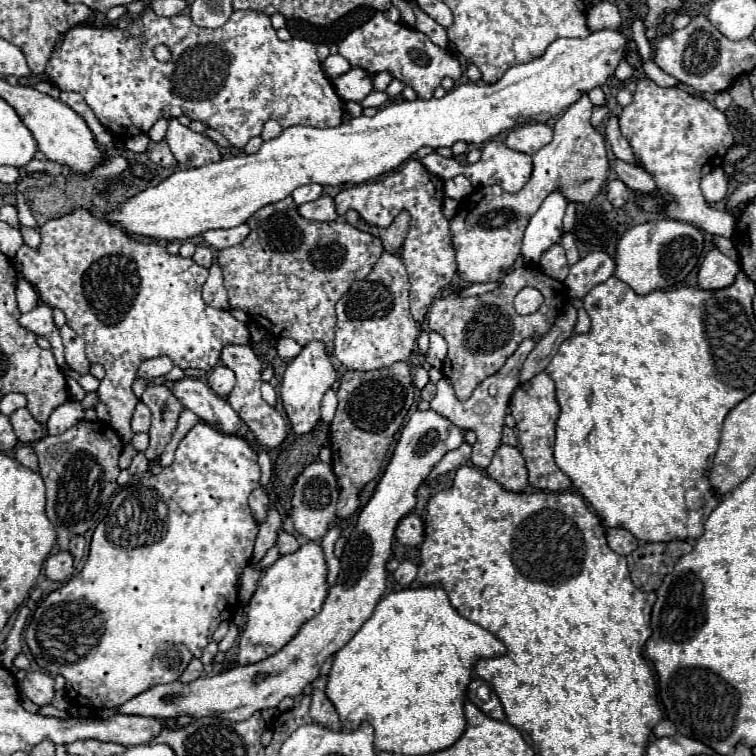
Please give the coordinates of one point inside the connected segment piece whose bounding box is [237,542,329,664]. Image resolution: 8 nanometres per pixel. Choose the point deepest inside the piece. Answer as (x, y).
(293, 590)

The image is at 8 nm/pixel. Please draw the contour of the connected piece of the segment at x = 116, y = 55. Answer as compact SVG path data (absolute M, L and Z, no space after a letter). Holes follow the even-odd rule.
M147 8L142 15L127 26L125 18L117 20L117 28L71 28L61 46L53 52L45 74L59 90L79 92L95 112L97 120L117 136L147 134L161 118L179 118L181 114L199 120L219 130L235 148L243 148L253 136L259 136L267 120L277 120L283 128L289 126L315 126L329 128L343 122L343 102L333 90L331 80L315 54L317 46L309 40L291 38L279 40L271 18L255 10L235 10L231 18L219 28L199 28L187 14L163 18ZM157 44L167 44L173 52L169 62L159 62L153 56Z

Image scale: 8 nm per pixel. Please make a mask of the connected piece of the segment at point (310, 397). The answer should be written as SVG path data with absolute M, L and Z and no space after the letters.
M309 342L287 366L281 380L281 402L295 434L307 434L313 430L313 426L319 420L321 398L335 384L335 380L337 380L337 372L321 342Z

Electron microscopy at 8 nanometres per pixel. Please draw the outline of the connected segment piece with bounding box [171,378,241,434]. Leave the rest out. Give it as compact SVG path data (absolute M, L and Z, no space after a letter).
M183 378L171 386L171 392L185 408L195 412L203 422L215 426L225 434L237 434L241 426L237 412L221 396L213 394L213 390L205 382L197 378Z

